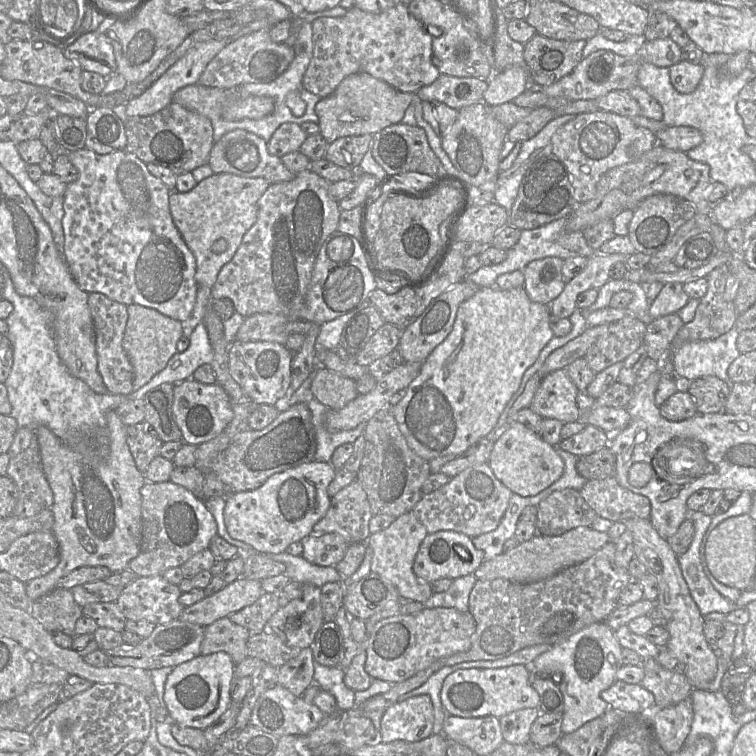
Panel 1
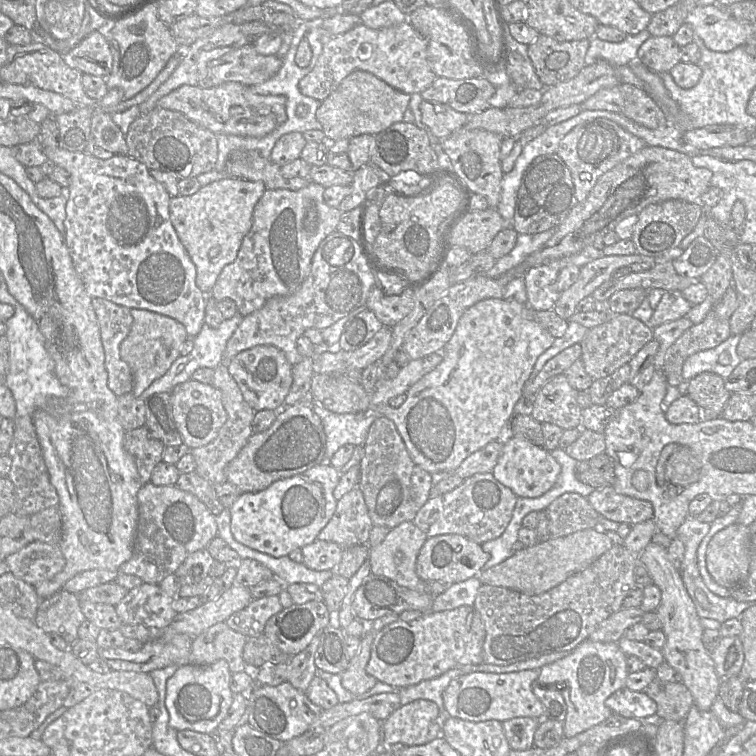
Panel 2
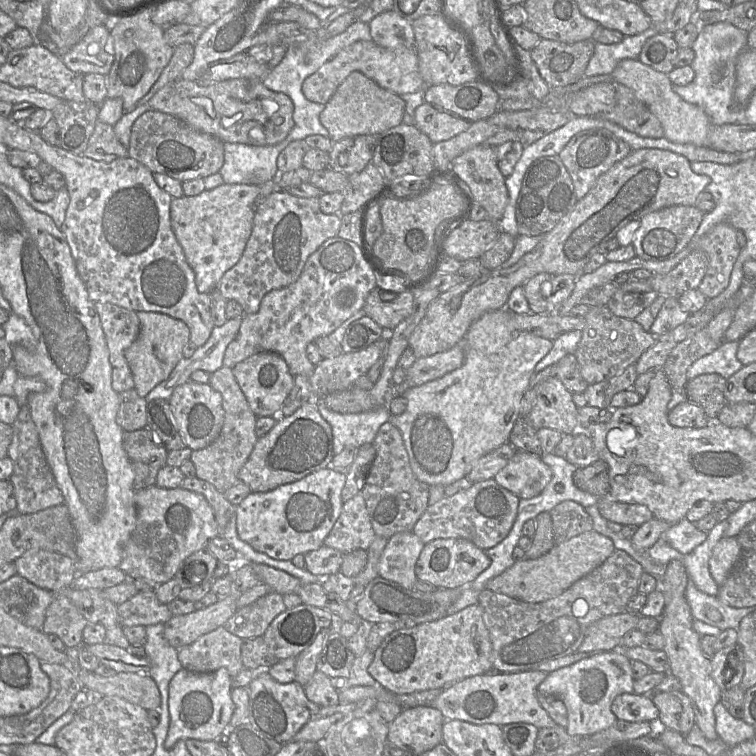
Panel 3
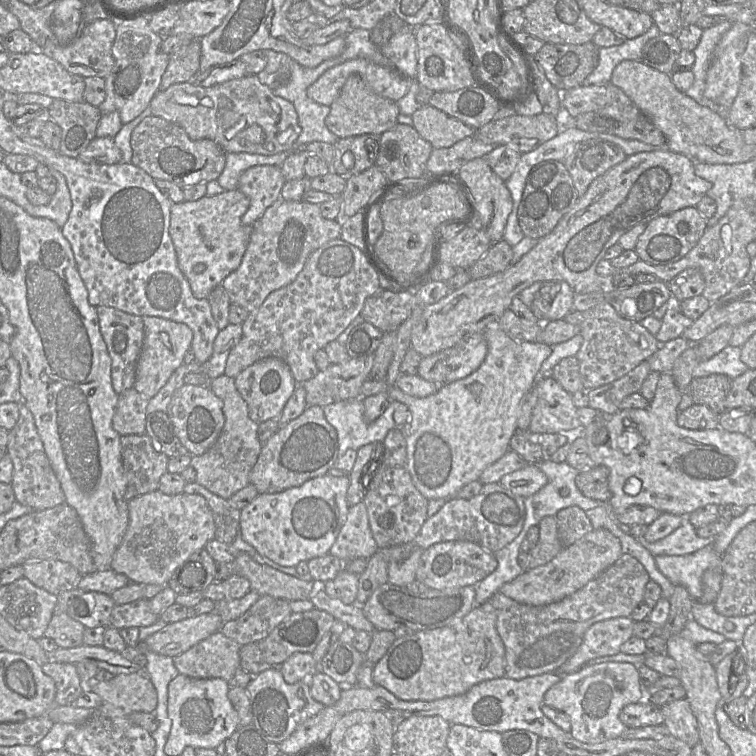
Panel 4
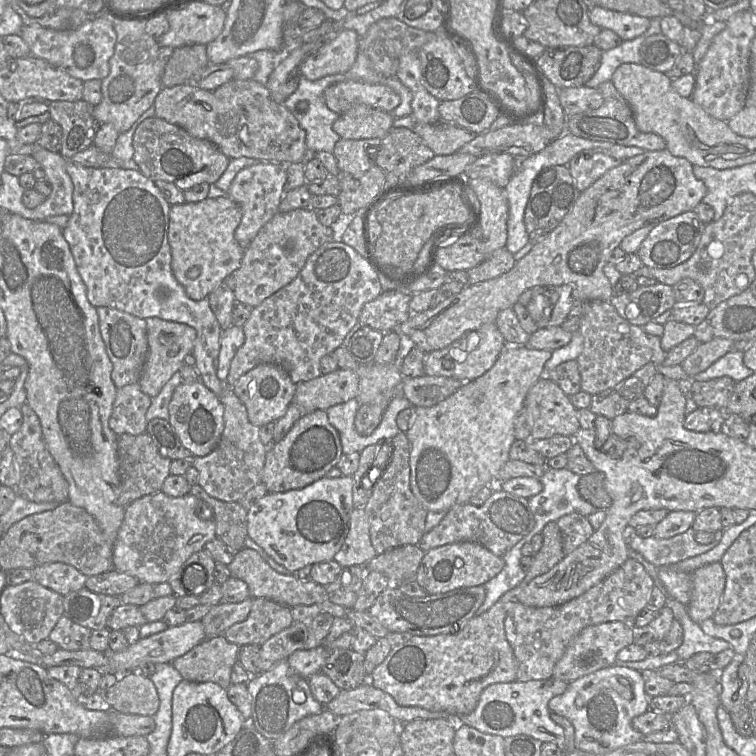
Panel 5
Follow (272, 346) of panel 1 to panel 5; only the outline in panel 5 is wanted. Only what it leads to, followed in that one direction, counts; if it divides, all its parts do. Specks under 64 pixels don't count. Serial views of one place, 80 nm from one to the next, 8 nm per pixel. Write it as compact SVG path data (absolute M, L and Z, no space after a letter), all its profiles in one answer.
M260 364L242 375L232 387L234 394L246 408L251 424L261 427L282 418L289 405L293 403L296 384L280 367L272 364Z

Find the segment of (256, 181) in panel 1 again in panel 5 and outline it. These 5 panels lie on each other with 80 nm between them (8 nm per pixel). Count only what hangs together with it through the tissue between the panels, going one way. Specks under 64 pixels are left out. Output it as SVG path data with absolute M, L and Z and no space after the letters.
M226 194L194 202L171 205L169 212L168 242L171 249L171 269L187 296L200 301L208 297L218 285L240 267L244 249L238 244L234 232L242 217L240 207Z

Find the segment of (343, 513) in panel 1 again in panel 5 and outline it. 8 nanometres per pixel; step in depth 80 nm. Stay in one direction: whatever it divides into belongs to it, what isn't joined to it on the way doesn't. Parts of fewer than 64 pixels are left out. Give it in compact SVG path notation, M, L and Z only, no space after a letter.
M354 508L350 520L349 531L341 549L334 560L341 567L353 565L366 566L378 555L371 543L369 521L364 508Z

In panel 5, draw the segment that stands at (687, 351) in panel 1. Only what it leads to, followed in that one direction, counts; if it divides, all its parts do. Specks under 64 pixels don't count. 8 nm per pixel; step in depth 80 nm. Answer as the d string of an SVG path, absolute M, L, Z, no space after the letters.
M732 349L706 370L696 374L691 380L708 381L714 378L728 376L735 382L739 382L753 373L754 371L744 365L743 351Z

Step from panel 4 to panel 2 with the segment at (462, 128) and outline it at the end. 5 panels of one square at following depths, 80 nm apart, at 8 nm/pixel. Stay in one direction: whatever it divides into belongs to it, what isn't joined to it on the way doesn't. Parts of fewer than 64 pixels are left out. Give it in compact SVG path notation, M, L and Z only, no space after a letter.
M423 100L420 104L423 123L438 139L445 139L466 125L469 115L447 104Z

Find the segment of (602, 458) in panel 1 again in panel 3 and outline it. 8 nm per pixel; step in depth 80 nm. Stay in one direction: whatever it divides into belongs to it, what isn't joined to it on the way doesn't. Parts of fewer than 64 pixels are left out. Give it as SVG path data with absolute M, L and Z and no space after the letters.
M602 459L586 467L577 468L573 481L582 491L598 497L610 497L609 466Z

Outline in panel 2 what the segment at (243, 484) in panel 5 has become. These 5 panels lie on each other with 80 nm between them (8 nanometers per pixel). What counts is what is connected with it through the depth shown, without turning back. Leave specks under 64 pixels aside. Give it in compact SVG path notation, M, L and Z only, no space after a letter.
M220 363L214 369L211 385L222 394L222 404L227 413L227 420L220 428L217 437L209 444L191 449L191 454L196 463L195 471L211 484L221 484L227 481L226 468L238 455L253 434L251 424L255 411L244 400L235 380L228 372L227 363Z

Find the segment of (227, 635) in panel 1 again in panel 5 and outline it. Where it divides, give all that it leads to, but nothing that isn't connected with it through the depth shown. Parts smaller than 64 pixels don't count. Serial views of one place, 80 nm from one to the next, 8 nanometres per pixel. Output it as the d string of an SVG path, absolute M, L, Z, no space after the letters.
M219 635L205 639L172 665L182 677L192 682L214 682L224 689L231 683L233 666L238 662L240 646Z

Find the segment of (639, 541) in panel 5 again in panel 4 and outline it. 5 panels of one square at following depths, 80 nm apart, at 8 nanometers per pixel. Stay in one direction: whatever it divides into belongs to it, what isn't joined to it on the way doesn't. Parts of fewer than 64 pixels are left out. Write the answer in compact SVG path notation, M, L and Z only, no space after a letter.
M687 519L668 536L650 543L644 539L639 541L650 551L653 556L659 555L688 555L699 549L714 544L716 537L708 538L700 537L697 534L697 528L693 526Z

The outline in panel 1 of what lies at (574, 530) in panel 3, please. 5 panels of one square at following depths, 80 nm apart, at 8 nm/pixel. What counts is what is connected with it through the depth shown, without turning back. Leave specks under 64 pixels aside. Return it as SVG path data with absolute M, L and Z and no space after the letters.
M578 490L554 491L537 506L537 531L545 536L559 536L577 527L590 527L597 514Z

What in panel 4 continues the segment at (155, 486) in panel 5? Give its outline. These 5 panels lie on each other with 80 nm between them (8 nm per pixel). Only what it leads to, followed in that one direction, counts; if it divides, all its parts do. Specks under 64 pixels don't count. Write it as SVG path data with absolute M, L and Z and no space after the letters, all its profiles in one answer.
M146 433L123 435L120 443L127 477L125 500L159 490L160 478L168 471L169 457L157 449Z

